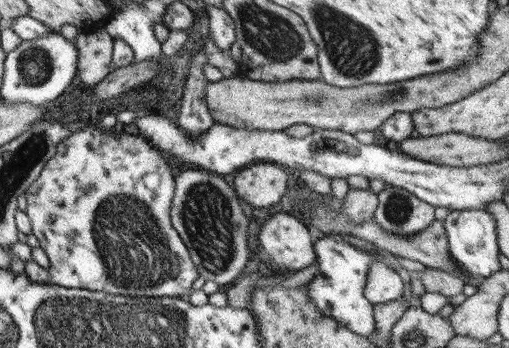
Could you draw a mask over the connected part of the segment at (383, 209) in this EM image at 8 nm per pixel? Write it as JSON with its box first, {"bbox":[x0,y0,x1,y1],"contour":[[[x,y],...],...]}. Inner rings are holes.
{"bbox":[374,186,435,237],"contour":[[[388,186],[377,194],[379,203],[374,211],[374,219],[387,233],[409,237],[414,233],[423,231],[435,218],[431,204],[417,198],[408,190],[396,186]]]}

